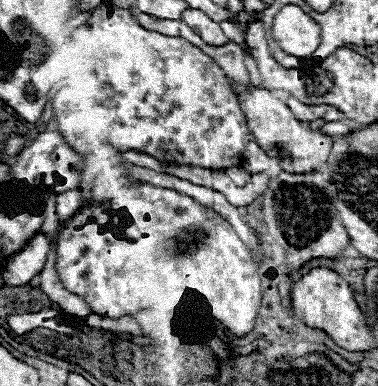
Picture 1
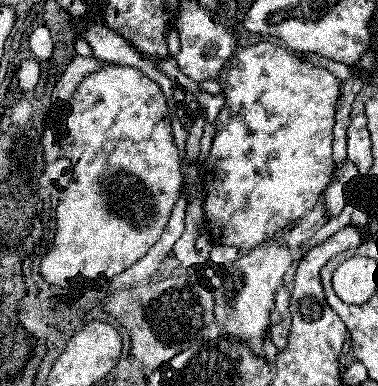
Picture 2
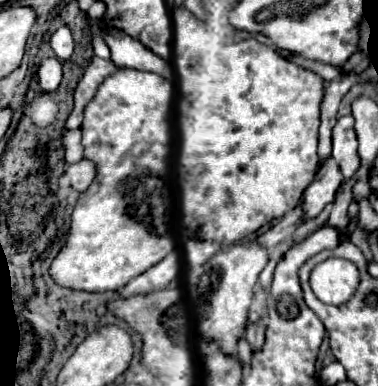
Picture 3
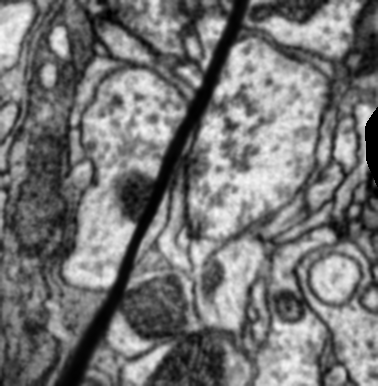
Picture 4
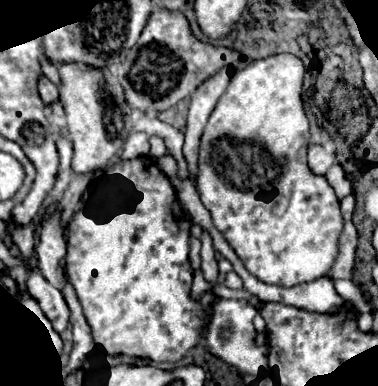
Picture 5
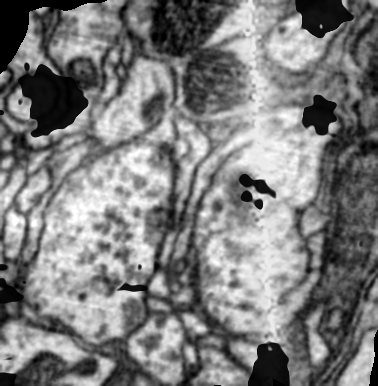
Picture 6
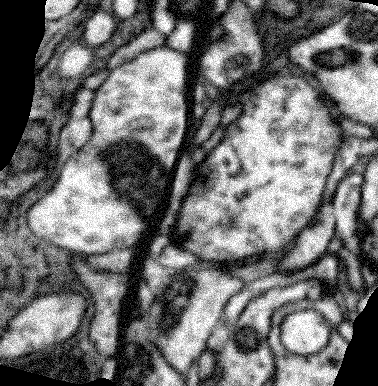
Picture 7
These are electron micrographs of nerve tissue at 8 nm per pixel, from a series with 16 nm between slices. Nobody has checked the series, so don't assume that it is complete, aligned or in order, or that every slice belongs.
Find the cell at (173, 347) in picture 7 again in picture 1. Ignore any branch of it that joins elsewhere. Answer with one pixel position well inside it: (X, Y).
(298, 148)

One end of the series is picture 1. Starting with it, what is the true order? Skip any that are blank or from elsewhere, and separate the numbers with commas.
1, 6, 4, 2, 3, 5, 7

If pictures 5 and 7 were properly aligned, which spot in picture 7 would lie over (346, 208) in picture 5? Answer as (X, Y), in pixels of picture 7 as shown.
(100, 79)

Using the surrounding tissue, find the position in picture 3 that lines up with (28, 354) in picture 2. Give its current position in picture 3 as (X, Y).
(38, 354)

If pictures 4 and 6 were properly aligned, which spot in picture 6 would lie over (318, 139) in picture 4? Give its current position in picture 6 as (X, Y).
(40, 238)

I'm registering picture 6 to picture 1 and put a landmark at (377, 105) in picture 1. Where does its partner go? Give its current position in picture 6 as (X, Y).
(101, 14)

